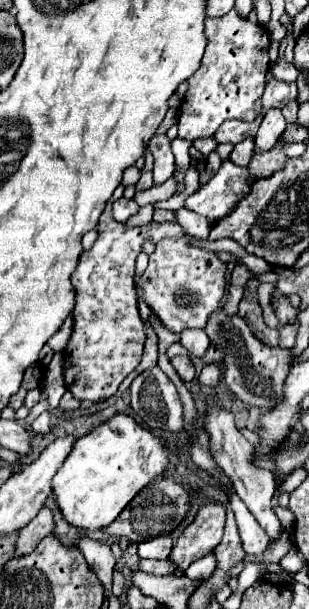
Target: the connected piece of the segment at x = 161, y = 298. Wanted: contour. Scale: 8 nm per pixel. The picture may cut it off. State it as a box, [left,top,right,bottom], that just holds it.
[142,239,226,333]

